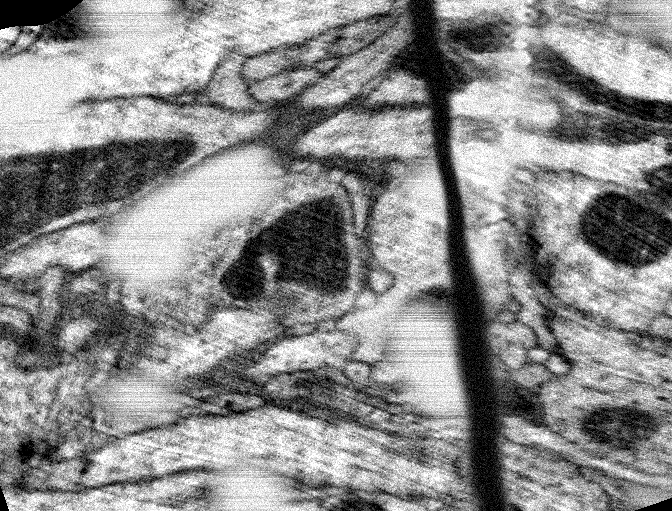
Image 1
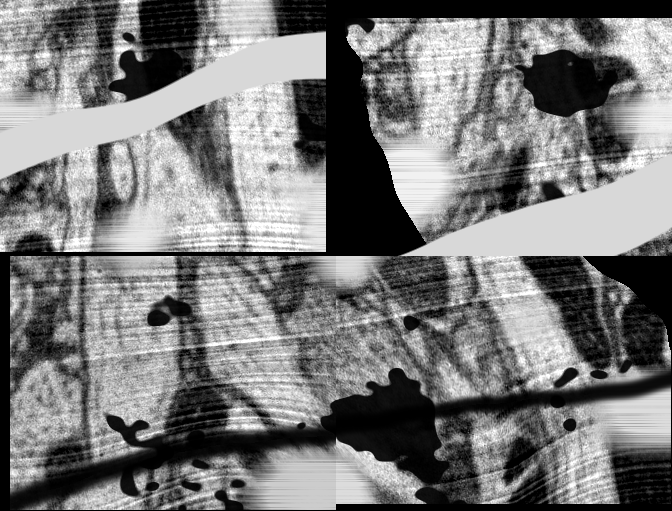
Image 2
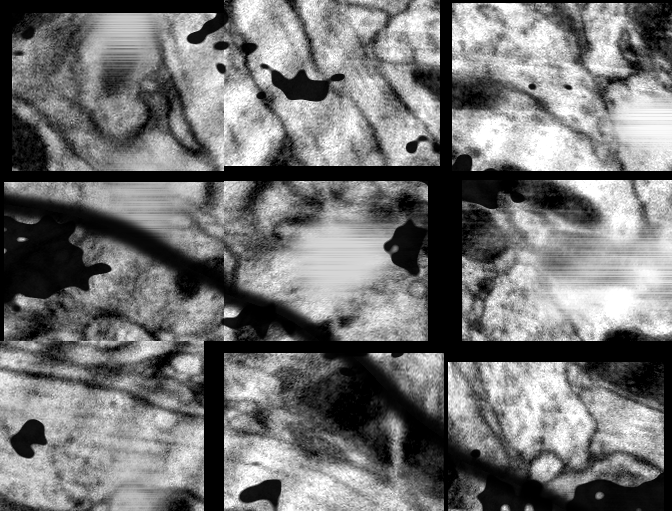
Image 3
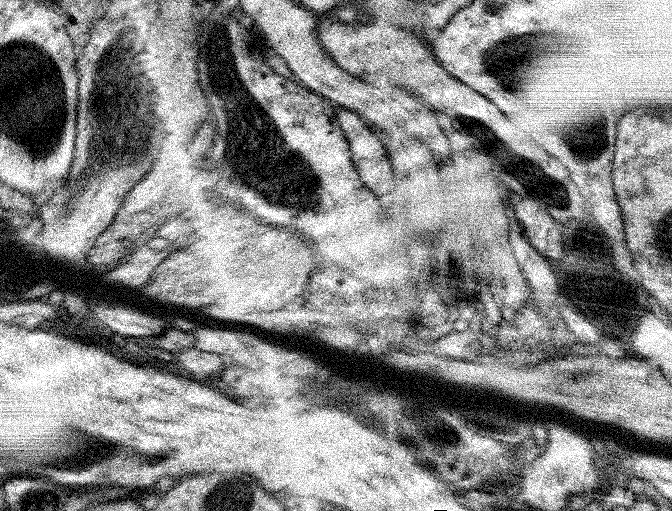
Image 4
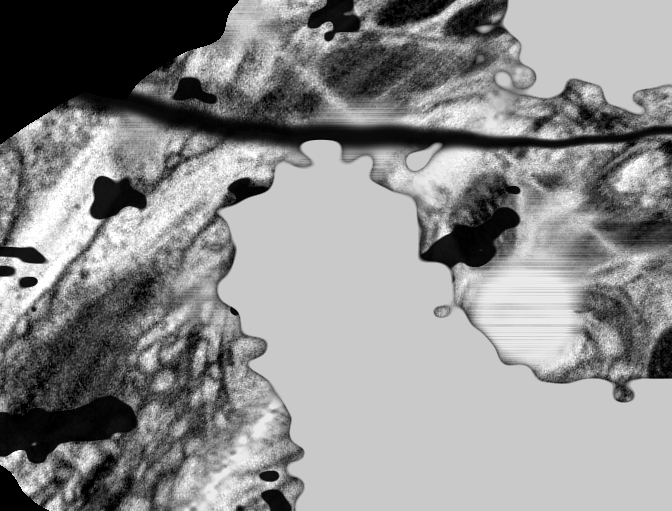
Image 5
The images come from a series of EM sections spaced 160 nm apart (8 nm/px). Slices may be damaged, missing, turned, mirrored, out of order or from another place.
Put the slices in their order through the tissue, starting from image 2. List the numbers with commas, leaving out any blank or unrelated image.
2, 1, 5, 3, 4

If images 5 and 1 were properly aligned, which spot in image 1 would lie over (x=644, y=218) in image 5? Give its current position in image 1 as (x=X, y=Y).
(x=504, y=380)

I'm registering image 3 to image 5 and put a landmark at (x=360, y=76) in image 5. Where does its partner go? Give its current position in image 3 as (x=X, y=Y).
(x=376, y=122)

